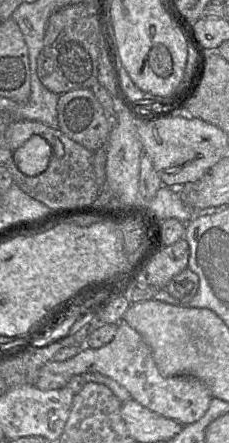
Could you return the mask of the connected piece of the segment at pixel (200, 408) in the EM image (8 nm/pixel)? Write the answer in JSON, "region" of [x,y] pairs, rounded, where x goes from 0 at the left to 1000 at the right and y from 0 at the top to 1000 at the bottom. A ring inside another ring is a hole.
{"region":[[[537,722],[511,731],[507,754],[480,774],[441,786],[362,781],[332,804],[288,815],[223,813],[183,826],[175,844],[231,842],[310,853],[328,847],[424,840],[537,871],[585,905],[799,962],[873,948],[908,926],[930,898],[908,876],[869,856],[825,847],[755,851],[703,847],[664,792],[620,758]]]}

